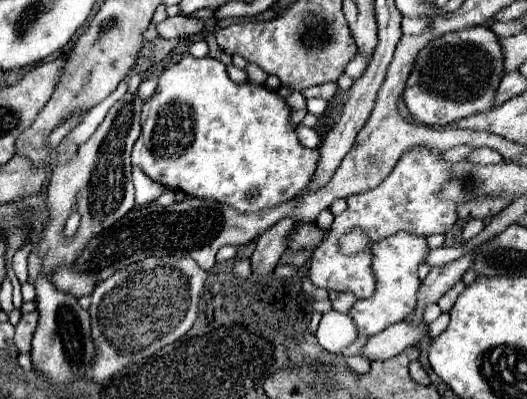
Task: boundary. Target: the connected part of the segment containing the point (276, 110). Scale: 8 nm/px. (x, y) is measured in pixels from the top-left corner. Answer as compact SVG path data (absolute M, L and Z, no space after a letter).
M188 54L160 72L156 92L144 102L142 132L134 144L132 164L140 166L154 182L166 188L182 190L198 198L214 198L240 212L274 208L308 188L308 180L312 180L320 158L318 150L300 146L290 112L278 92L252 82L236 84L228 78L222 62L210 56L194 58Z

